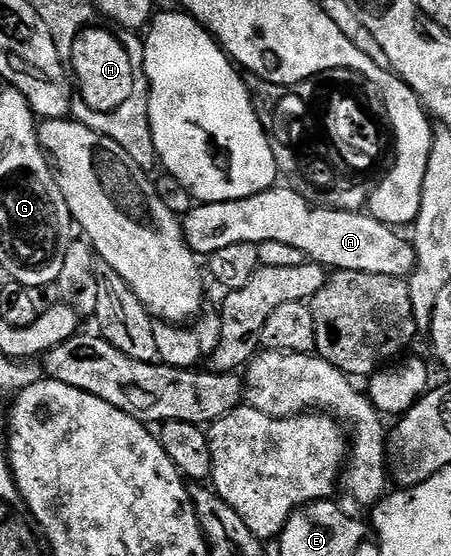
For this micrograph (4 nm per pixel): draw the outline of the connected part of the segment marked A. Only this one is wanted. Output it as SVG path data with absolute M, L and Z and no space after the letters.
M274 185L268 191L255 193L251 197L243 197L235 201L219 201L218 203L197 203L188 215L184 216L185 239L199 257L208 257L219 253L219 249L228 249L231 245L244 243L262 243L263 241L280 241L300 249L306 260L319 263L333 271L362 271L363 273L379 273L383 277L399 277L408 280L417 267L417 254L412 242L405 239L388 223L380 223L374 215L361 211L339 211L333 207L317 206L309 203L299 193L286 185Z

